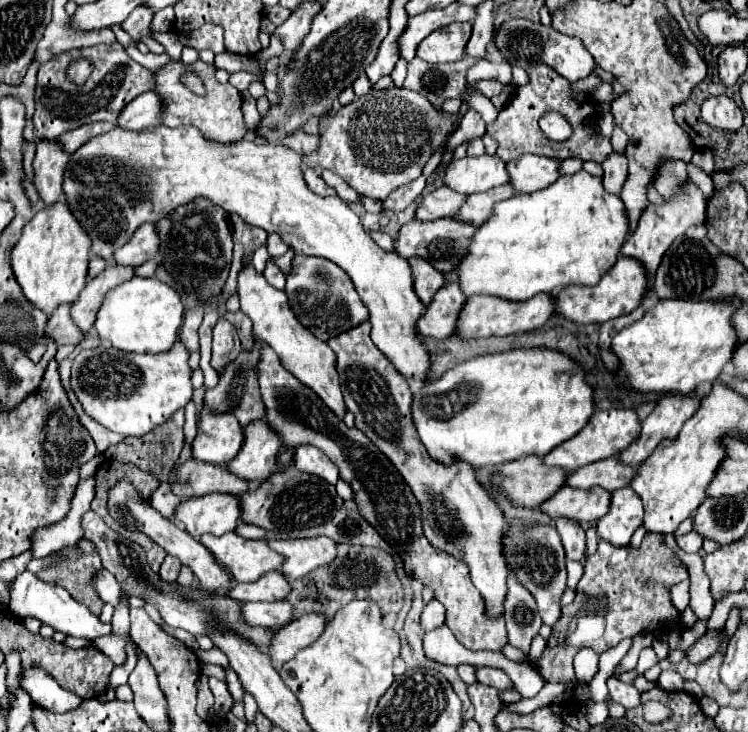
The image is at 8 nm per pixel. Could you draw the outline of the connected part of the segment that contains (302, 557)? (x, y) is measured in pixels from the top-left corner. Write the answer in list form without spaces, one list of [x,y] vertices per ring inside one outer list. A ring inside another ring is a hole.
[[[330,537],[268,541],[268,547],[284,557],[280,573],[288,579],[302,579],[336,555],[336,543]]]

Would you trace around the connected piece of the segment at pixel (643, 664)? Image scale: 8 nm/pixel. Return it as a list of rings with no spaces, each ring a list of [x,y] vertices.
[[[652,647],[644,648],[640,655],[637,662],[637,666],[635,670],[638,674],[643,675],[650,667],[653,667],[659,662],[657,655]]]

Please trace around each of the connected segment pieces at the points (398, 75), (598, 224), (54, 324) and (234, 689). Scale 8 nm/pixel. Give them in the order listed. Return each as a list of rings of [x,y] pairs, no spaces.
[[[398,61],[396,63],[396,67],[394,67],[394,71],[392,71],[392,85],[394,87],[402,87],[402,83],[404,83],[404,79],[406,79],[406,61]]]
[[[586,171],[564,175],[536,193],[518,193],[494,205],[494,213],[470,239],[468,255],[458,263],[458,285],[466,297],[492,295],[506,301],[526,301],[538,293],[552,293],[568,285],[596,285],[600,277],[616,263],[620,245],[628,235],[624,203],[612,193],[604,193],[602,177]]]
[[[60,305],[46,323],[44,339],[52,339],[56,345],[76,345],[80,339],[84,339],[84,333],[76,333],[76,325],[72,325],[72,319],[68,317],[70,305]]]
[[[232,668],[225,670],[226,684],[232,698],[235,702],[243,702],[244,689],[238,679],[238,676]]]

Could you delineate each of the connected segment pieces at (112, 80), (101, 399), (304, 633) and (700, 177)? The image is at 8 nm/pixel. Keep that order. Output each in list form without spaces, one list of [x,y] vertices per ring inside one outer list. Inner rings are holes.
[[[120,43],[98,45],[86,49],[74,49],[62,55],[56,55],[50,63],[38,69],[38,85],[36,85],[36,113],[34,113],[34,133],[38,139],[54,141],[66,131],[78,129],[80,125],[94,121],[112,121],[116,123],[116,113],[138,97],[140,93],[152,91],[152,71],[146,69],[124,69],[124,59],[120,59]],[[78,57],[88,59],[94,69],[92,75],[78,87],[68,75],[68,67]]]
[[[102,341],[94,349],[76,355],[72,363],[72,391],[84,411],[106,429],[128,435],[146,435],[156,425],[164,423],[174,411],[190,401],[190,365],[188,349],[176,341],[168,353],[138,355],[112,349]]]
[[[310,613],[296,621],[290,621],[282,629],[274,631],[272,643],[268,647],[268,657],[278,663],[290,661],[296,655],[296,651],[312,645],[312,641],[320,637],[320,633],[324,631],[324,625],[326,625],[326,619],[318,613]]]
[[[692,162],[686,163],[690,179],[702,191],[704,198],[708,200],[714,193],[715,187],[712,178],[696,167]]]

